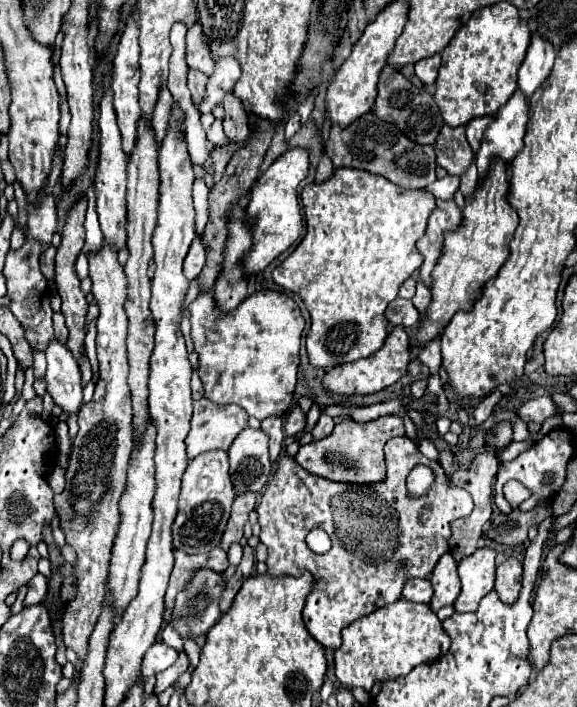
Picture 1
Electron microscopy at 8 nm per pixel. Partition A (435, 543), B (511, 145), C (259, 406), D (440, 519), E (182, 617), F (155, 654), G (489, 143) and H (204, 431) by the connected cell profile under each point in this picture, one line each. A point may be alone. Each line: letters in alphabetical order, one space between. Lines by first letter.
A D
B G
C
E
F
H

